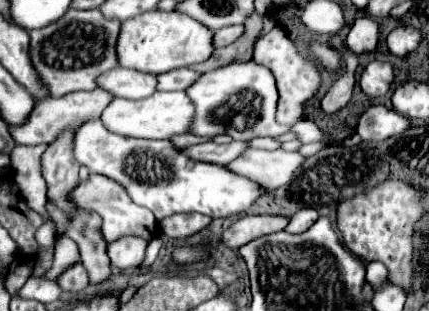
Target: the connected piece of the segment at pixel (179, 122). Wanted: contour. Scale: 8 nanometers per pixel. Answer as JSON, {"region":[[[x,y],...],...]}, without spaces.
{"region":[[[175,91],[175,93],[153,93],[147,99],[131,101],[131,99],[113,99],[103,115],[103,125],[123,137],[139,137],[139,139],[171,139],[175,135],[189,133],[189,127],[193,125],[193,101],[189,95]]]}

